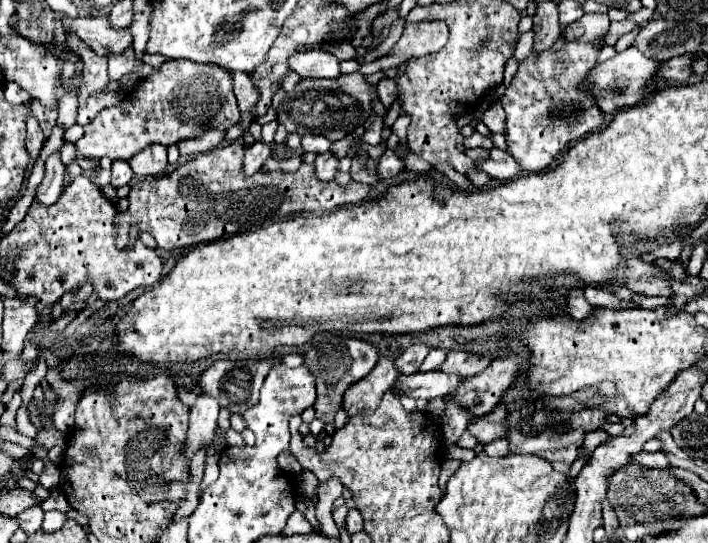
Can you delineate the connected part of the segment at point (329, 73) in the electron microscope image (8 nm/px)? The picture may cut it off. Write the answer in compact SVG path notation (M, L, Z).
M313 49L307 53L293 55L289 59L289 67L297 71L301 77L339 77L341 61L323 49Z

